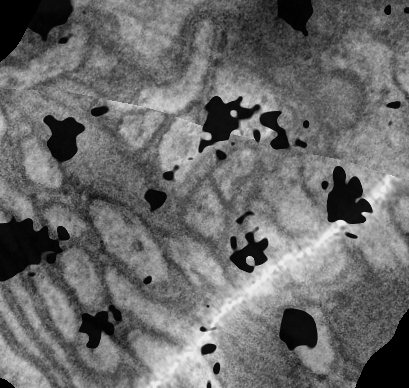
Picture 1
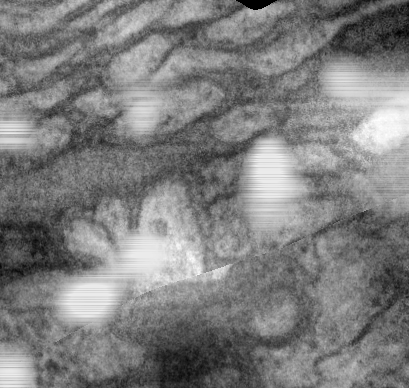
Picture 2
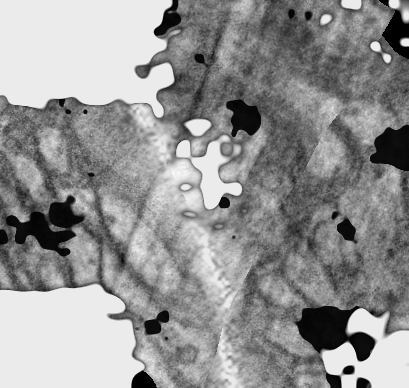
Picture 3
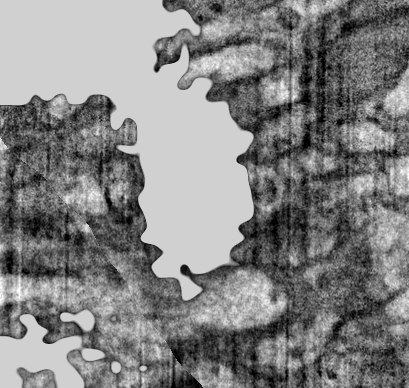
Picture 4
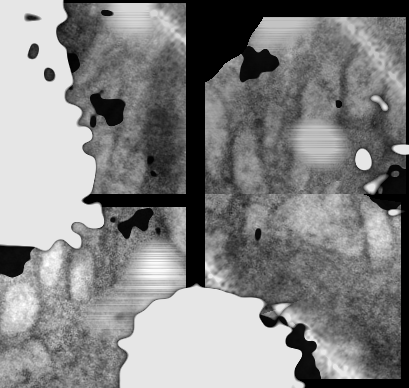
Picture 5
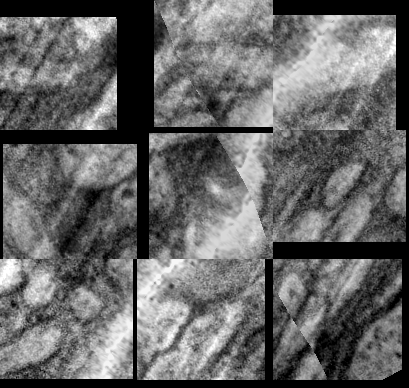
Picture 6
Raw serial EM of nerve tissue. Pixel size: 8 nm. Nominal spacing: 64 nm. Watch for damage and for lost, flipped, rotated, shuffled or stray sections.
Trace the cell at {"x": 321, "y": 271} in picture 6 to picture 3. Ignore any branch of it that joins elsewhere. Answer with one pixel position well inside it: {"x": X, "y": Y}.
{"x": 25, "y": 169}

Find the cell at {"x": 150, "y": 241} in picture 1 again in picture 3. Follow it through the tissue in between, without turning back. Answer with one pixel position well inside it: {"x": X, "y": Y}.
{"x": 148, "y": 255}

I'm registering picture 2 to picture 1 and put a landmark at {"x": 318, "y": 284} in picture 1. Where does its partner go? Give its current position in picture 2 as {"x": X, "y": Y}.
{"x": 354, "y": 188}

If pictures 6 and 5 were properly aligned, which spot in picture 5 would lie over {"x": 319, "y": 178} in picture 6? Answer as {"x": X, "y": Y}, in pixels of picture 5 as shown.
{"x": 101, "y": 258}

